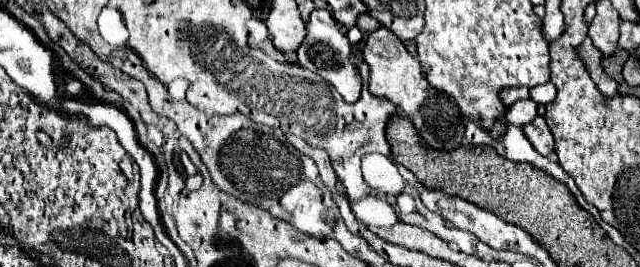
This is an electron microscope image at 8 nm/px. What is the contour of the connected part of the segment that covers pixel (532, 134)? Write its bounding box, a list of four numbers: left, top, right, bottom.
[524,116,554,156]

